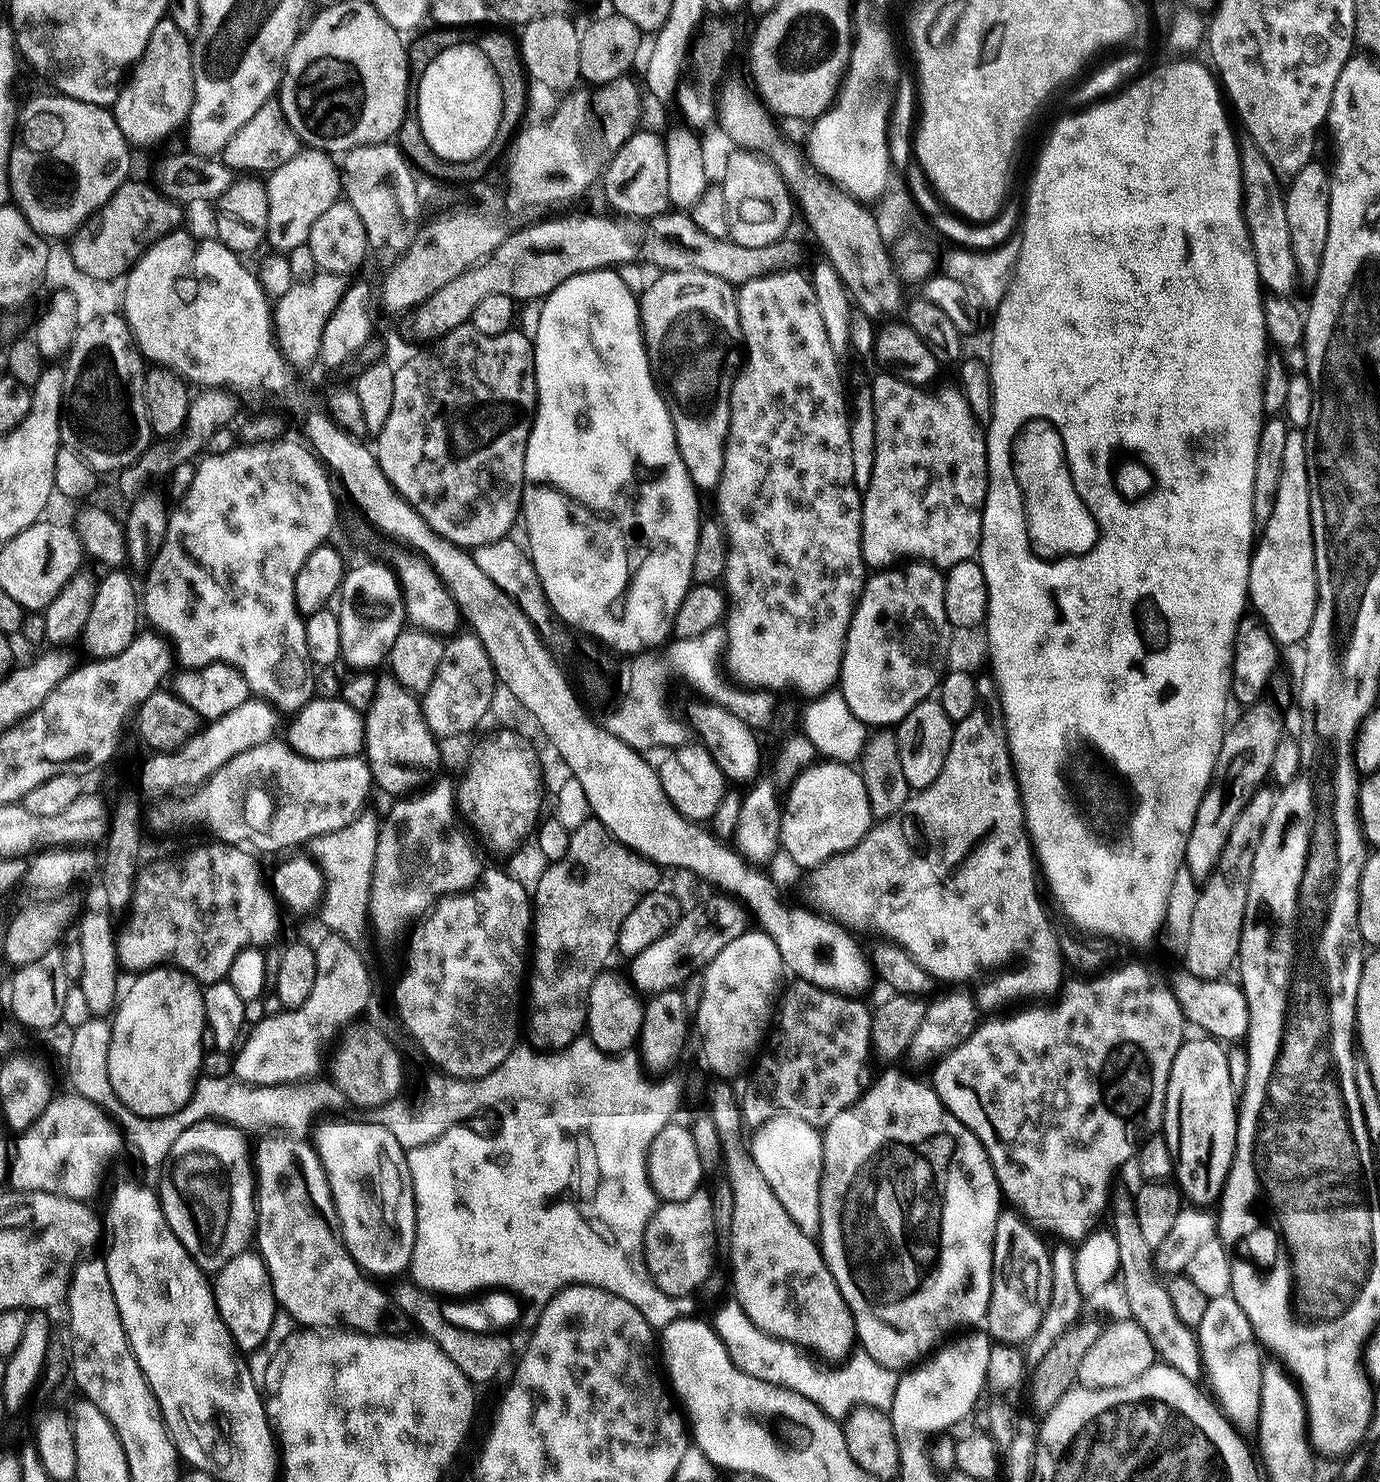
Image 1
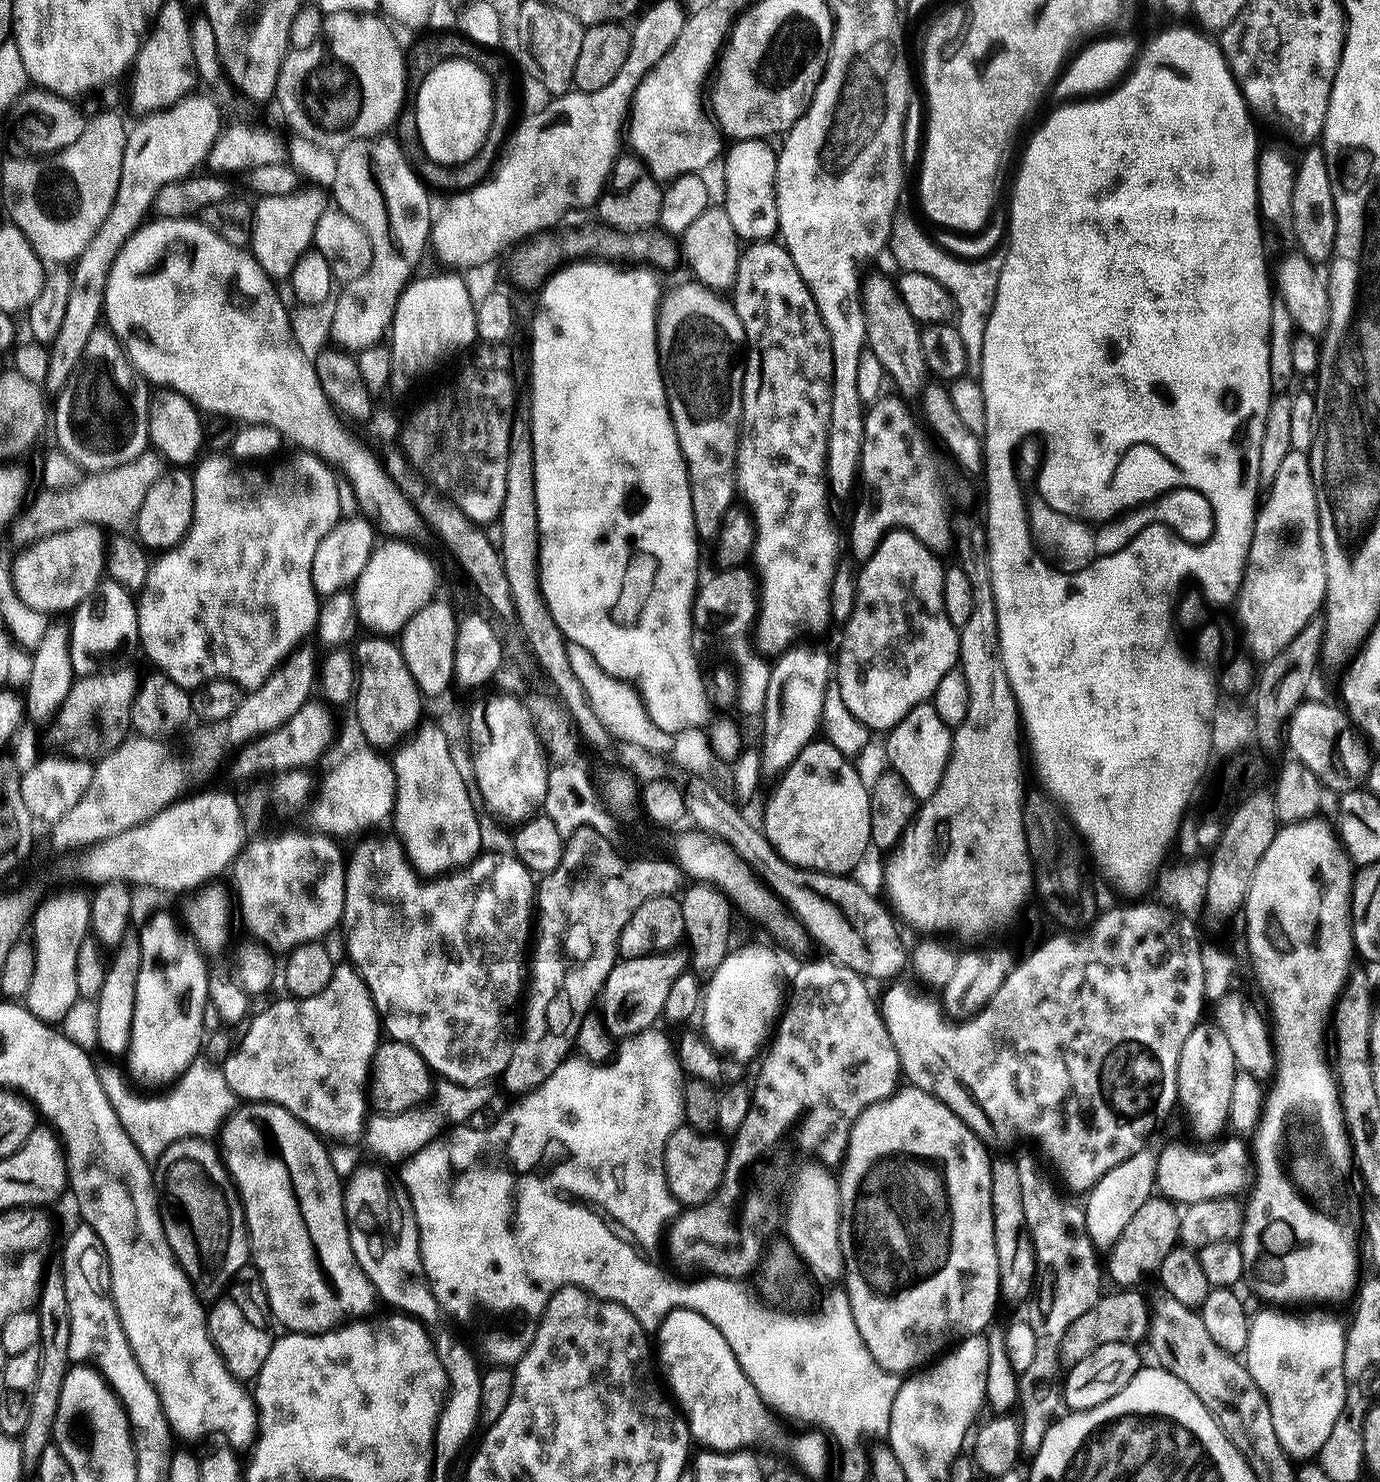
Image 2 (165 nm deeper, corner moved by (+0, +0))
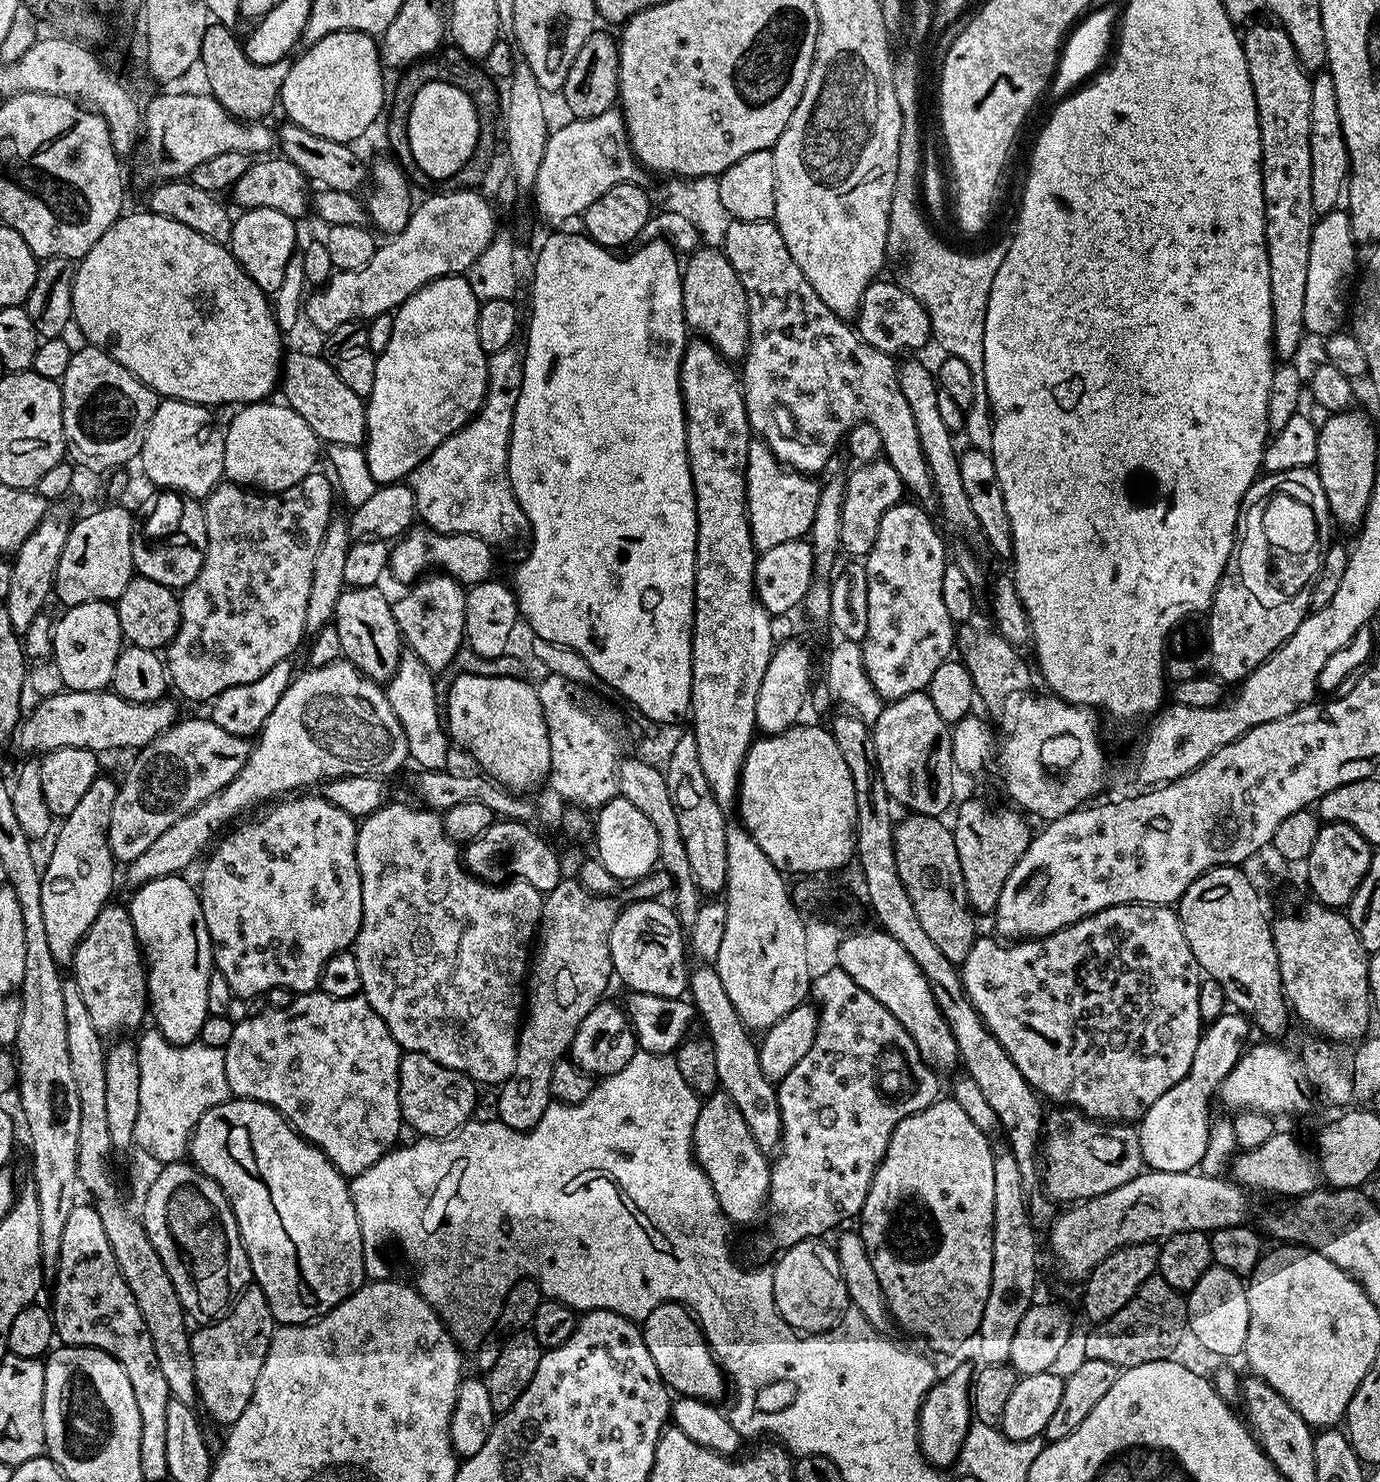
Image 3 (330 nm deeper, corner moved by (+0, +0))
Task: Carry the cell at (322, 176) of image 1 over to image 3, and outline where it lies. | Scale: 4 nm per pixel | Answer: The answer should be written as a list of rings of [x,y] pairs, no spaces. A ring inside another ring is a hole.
[[[249,208],[241,211],[232,221],[232,238],[230,251],[236,261],[242,265],[244,272],[259,288],[274,294],[282,286],[282,277],[286,274],[286,262],[297,251],[296,224],[293,217],[282,214],[282,210],[269,208]]]

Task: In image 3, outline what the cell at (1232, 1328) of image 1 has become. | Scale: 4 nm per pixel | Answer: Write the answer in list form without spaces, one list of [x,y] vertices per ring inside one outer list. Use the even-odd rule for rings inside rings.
[[[1208,1268],[1187,1293],[1188,1332],[1208,1352],[1216,1356],[1239,1357],[1246,1346],[1246,1330],[1250,1326],[1250,1306],[1245,1281],[1230,1270]]]

